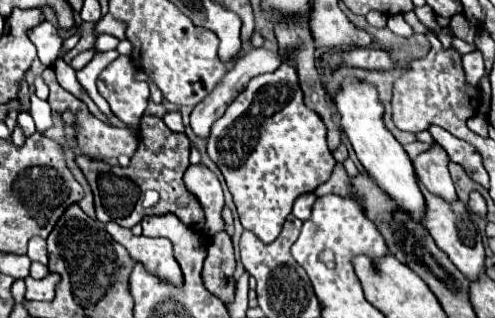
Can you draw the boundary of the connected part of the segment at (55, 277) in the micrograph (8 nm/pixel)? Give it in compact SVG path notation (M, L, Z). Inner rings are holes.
M49 272L43 279L33 279L27 277L27 293L25 299L39 299L39 301L53 301L55 297L55 286L59 282L60 276L56 273Z

